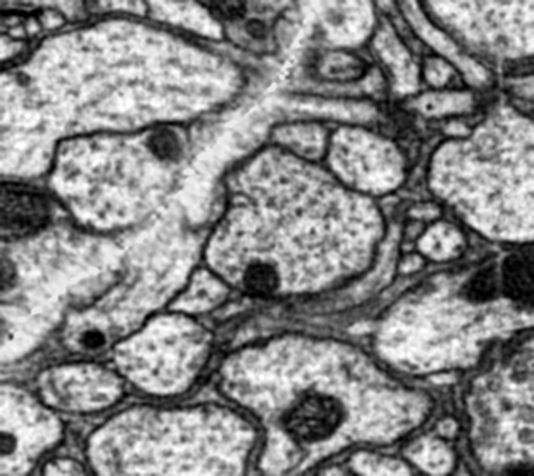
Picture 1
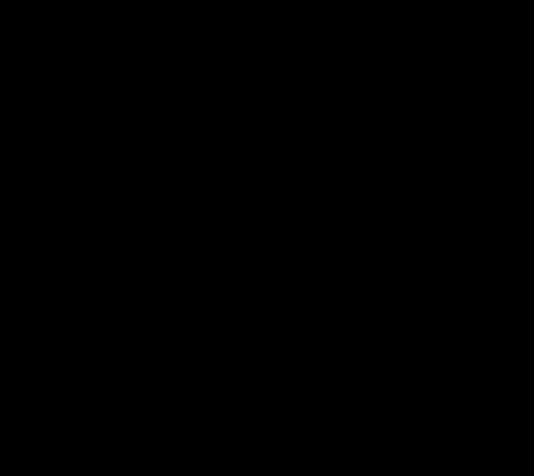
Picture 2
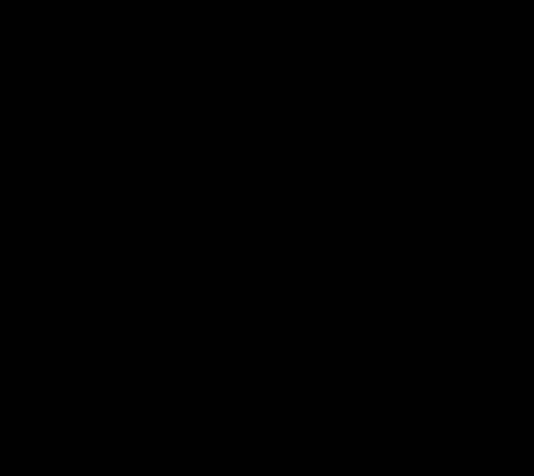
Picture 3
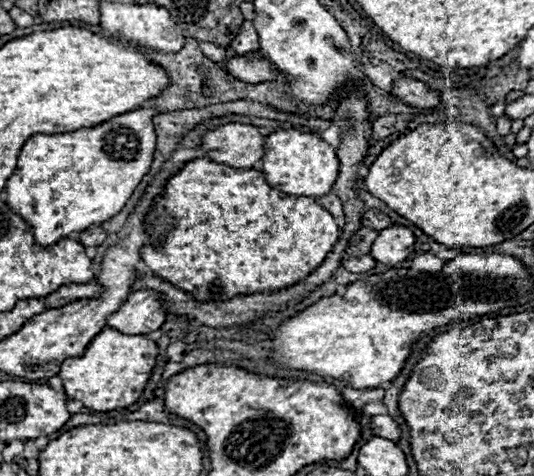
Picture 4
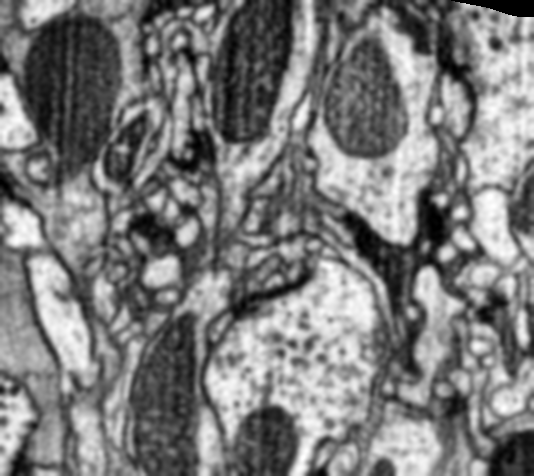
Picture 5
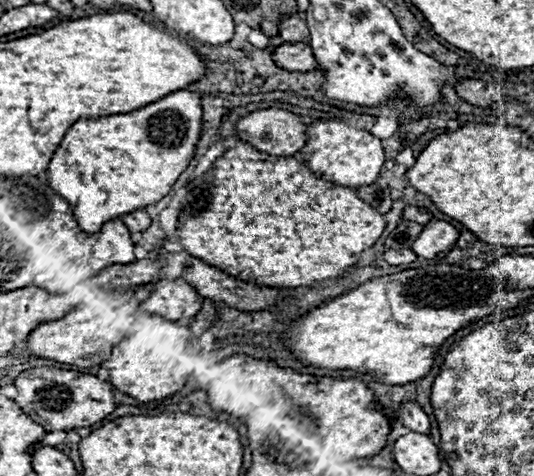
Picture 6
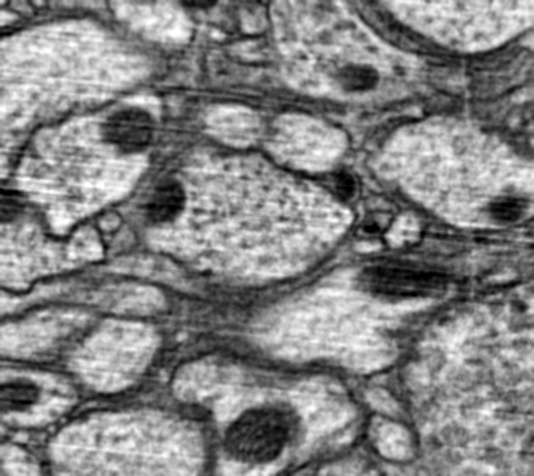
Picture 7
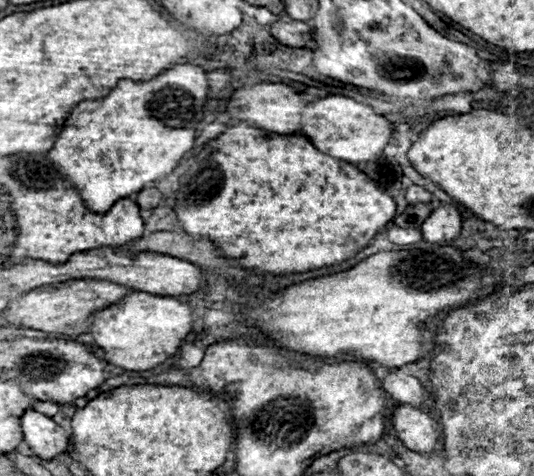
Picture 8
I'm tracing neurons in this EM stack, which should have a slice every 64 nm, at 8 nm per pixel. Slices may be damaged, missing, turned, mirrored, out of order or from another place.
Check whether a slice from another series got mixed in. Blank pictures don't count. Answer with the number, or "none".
5

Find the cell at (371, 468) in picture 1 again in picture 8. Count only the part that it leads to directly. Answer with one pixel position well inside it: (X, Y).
(373, 473)

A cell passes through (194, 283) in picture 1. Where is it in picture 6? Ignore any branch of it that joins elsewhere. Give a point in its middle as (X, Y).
(174, 299)

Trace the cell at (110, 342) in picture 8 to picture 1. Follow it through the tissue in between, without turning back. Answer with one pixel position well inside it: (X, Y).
(166, 359)

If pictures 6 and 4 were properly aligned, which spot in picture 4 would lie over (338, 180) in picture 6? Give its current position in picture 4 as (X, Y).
(291, 190)

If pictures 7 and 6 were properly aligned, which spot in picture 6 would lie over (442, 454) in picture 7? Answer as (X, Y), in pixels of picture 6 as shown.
(461, 468)

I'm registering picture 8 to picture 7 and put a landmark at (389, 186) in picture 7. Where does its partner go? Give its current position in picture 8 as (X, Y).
(431, 177)

